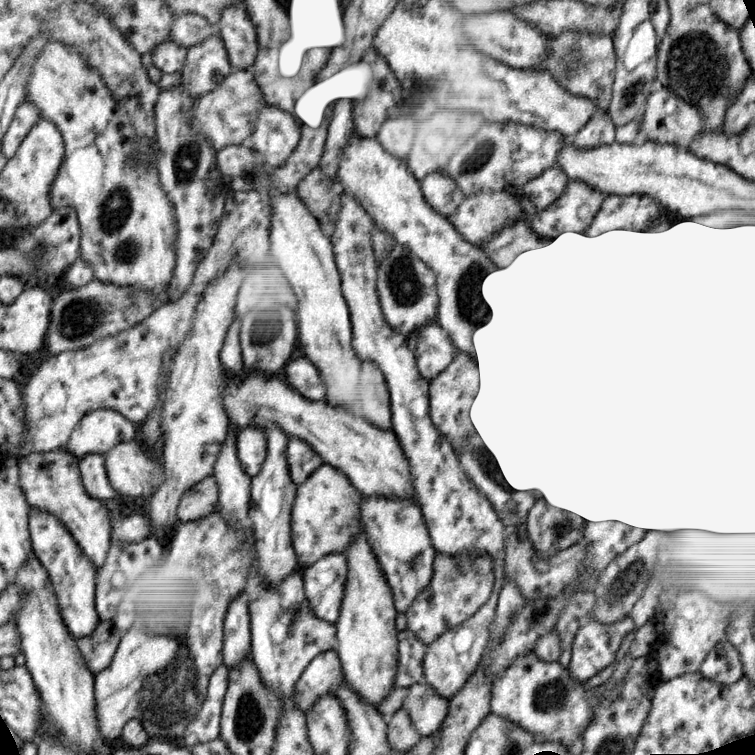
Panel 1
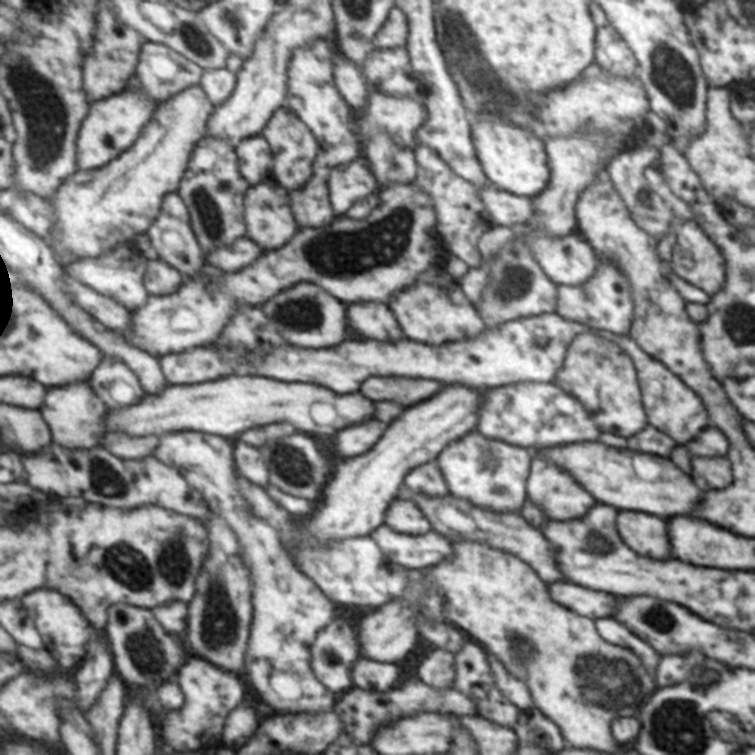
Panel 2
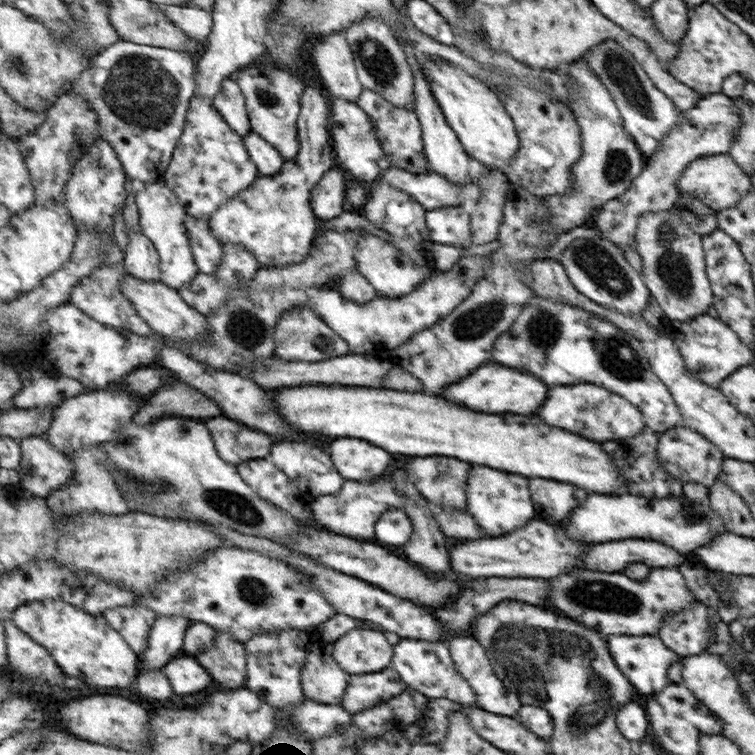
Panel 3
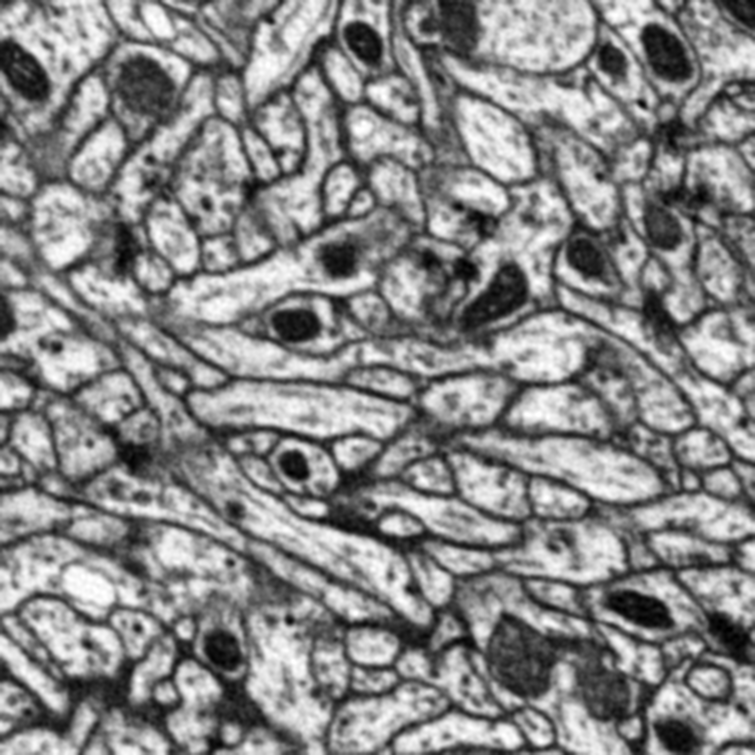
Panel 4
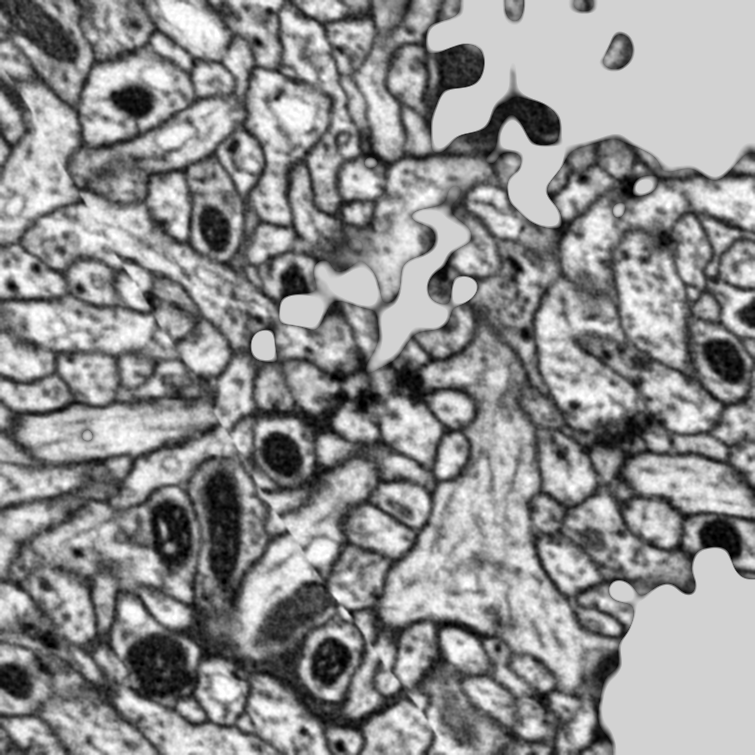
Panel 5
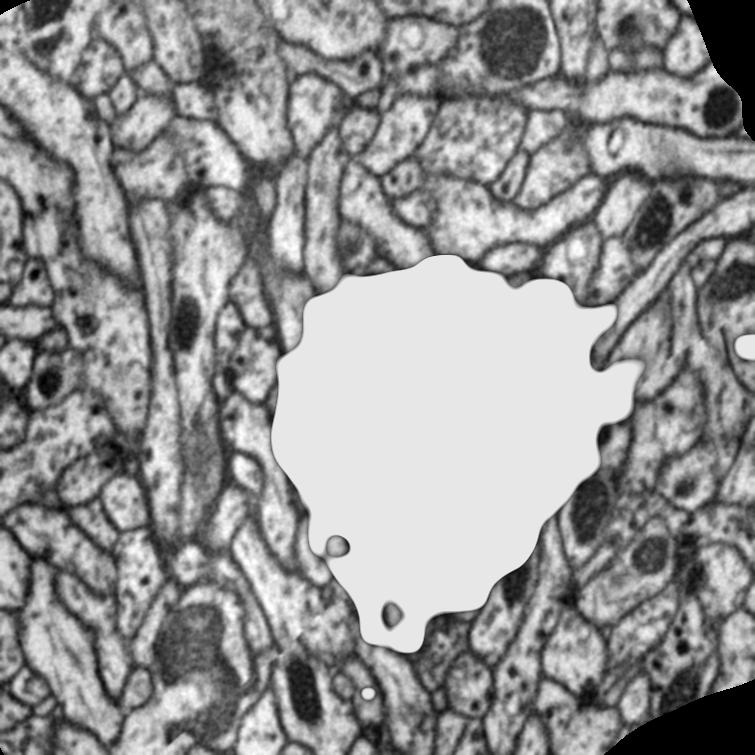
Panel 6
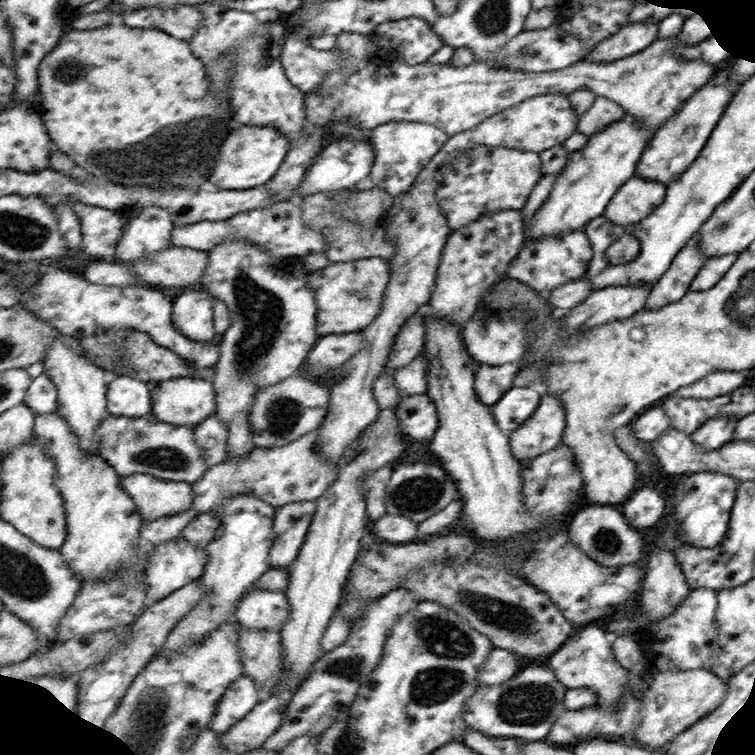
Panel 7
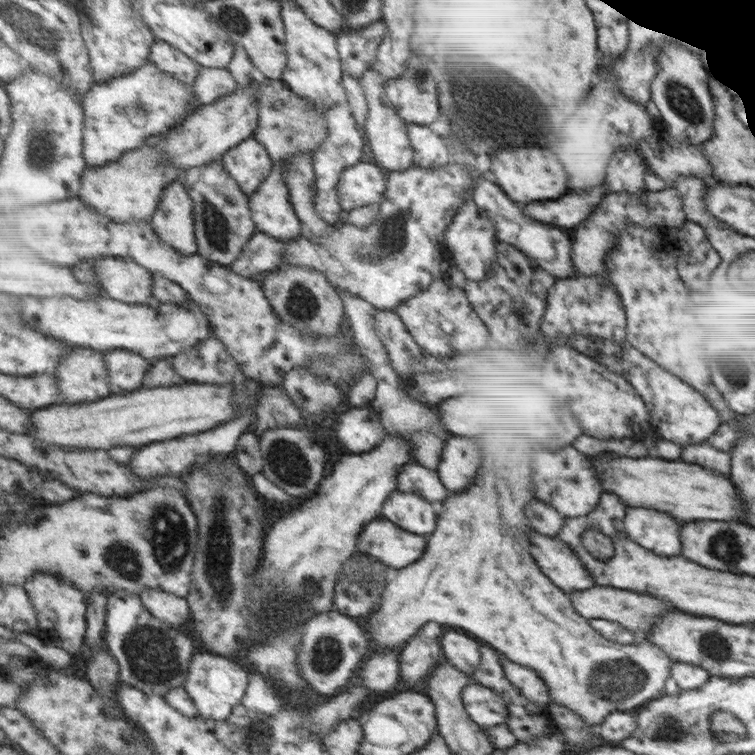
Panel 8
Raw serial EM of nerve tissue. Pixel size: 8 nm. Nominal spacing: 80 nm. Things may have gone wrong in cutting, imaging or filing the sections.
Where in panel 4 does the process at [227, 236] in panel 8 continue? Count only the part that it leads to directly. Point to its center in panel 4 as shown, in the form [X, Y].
[214, 181]

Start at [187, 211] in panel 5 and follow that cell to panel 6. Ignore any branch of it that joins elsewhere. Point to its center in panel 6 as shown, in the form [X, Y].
[403, 129]

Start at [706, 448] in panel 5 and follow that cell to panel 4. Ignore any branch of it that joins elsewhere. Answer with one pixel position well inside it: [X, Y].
[723, 483]

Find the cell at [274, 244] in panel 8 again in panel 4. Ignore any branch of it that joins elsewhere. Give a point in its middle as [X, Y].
[220, 254]

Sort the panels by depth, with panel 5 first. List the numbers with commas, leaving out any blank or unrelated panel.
5, 8, 7, 2, 1, 4, 6, 3

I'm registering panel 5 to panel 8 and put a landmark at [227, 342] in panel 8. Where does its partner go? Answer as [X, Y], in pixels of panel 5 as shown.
[222, 334]

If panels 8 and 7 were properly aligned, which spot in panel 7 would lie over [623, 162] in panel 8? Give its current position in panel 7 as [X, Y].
[290, 63]

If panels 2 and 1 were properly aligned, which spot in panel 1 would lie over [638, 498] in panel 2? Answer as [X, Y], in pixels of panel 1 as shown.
[354, 664]

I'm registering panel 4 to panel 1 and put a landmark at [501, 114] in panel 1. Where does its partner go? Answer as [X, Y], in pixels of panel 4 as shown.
[172, 171]

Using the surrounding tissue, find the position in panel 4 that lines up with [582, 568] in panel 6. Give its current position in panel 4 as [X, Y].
[644, 298]

